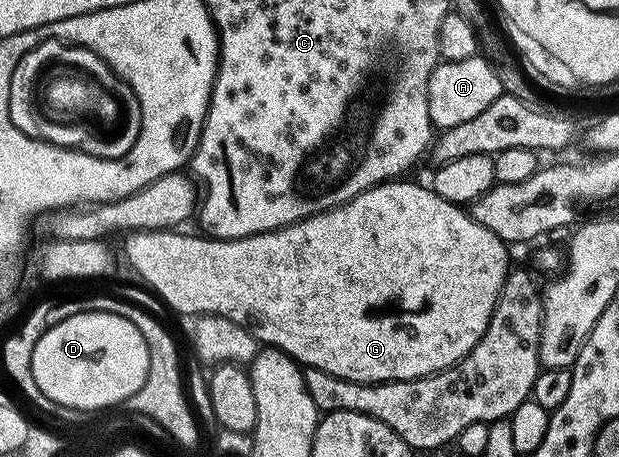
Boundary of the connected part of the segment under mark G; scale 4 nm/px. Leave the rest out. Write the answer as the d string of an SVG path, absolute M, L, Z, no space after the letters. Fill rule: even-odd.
M411 179L387 182L386 192L395 193L399 189L399 212L391 219L383 211L361 211L362 202L358 200L350 201L348 204L331 209L316 217L305 219L296 225L285 227L281 231L283 237L291 237L294 233L307 233L310 229L313 240L319 241L323 237L323 253L328 257L328 261L324 265L315 261L312 265L301 266L295 273L296 279L299 280L299 286L283 285L283 269L289 268L291 261L285 254L279 253L279 239L281 239L279 233L262 233L256 237L246 237L236 241L217 241L206 235L186 237L183 231L133 233L126 238L127 246L124 247L123 253L127 256L132 271L149 288L155 289L156 295L175 313L184 313L187 317L193 316L194 313L201 313L200 315L206 315L208 318L231 320L233 323L239 324L240 327L250 330L252 336L264 346L282 349L294 361L299 362L300 366L311 371L320 369L342 381L352 381L362 385L416 381L419 378L432 377L435 374L445 372L461 359L465 359L465 355L469 355L469 351L473 351L473 347L477 347L477 343L481 343L485 331L489 331L489 323L493 319L495 309L499 306L507 276L511 274L513 268L513 262L511 262L512 250L507 242L501 240L493 231L489 231L489 227L481 227L481 223L477 223L471 218L470 212L441 199L434 189L426 184L423 185L414 185Z

